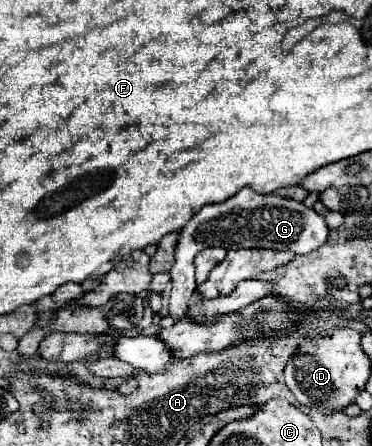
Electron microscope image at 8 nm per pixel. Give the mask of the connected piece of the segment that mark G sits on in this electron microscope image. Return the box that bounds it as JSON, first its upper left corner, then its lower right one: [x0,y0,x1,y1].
[170,188,326,320]

